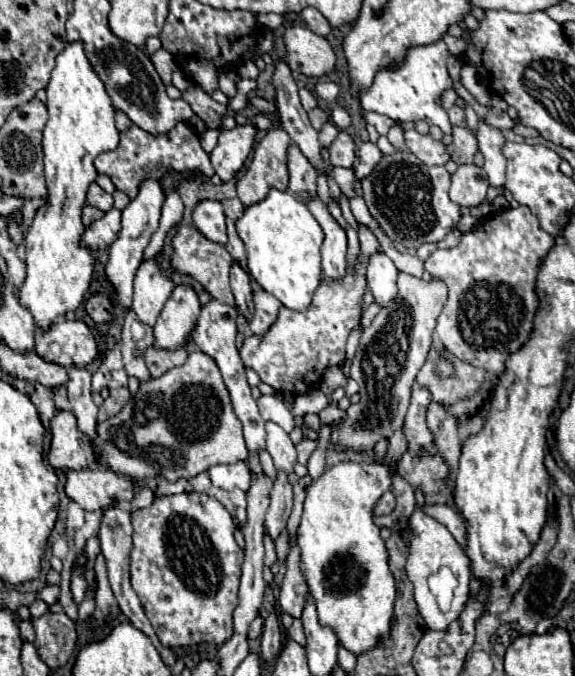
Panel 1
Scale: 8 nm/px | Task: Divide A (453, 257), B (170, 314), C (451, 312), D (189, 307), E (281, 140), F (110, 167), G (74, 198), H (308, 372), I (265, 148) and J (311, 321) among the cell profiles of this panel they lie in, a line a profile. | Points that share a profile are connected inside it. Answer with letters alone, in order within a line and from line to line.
A C
B D
E I
F
G
H J

